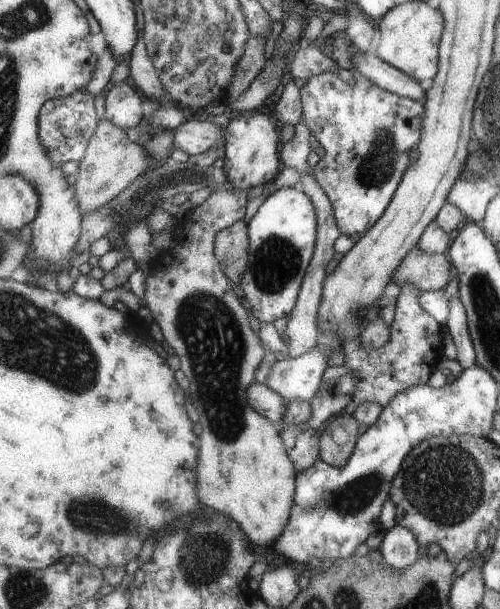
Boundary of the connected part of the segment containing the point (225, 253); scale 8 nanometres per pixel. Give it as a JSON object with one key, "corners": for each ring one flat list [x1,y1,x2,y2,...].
{"corners":[[241,219,236,225,223,229,215,241,217,258,223,263,227,277,239,287,249,265,249,223]]}

